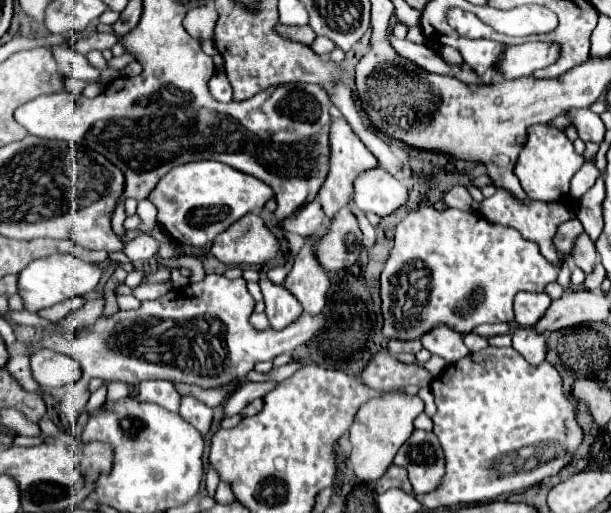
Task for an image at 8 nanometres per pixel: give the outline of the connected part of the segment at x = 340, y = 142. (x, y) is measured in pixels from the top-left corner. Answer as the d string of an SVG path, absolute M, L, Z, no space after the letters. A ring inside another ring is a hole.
M339 117L339 119L333 119L331 123L331 133L329 133L329 145L331 145L331 157L329 157L329 175L319 191L319 201L323 205L323 211L327 215L327 219L331 219L341 207L345 207L349 203L349 197L353 195L353 179L375 167L377 165L377 159L375 155L363 145L363 141L353 133L351 125Z

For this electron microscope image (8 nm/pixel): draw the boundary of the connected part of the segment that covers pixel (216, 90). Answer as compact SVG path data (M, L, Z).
M217 71L211 81L209 81L209 87L211 87L211 95L217 99L217 101L231 101L233 99L233 89L231 89L231 83L225 75L225 71Z

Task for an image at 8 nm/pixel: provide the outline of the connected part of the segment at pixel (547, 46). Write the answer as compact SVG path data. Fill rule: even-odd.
M523 43L505 47L497 69L505 79L519 79L533 75L533 71L549 67L559 57L557 43Z

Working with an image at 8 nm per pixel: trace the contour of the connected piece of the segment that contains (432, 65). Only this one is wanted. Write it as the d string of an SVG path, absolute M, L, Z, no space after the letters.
M391 37L391 45L399 55L403 55L405 59L415 61L419 67L423 67L431 73L459 77L459 73L463 71L463 67L449 67L449 63L445 63L445 59L441 59L441 53L435 51L433 47L425 45L425 43L413 43L409 39Z

